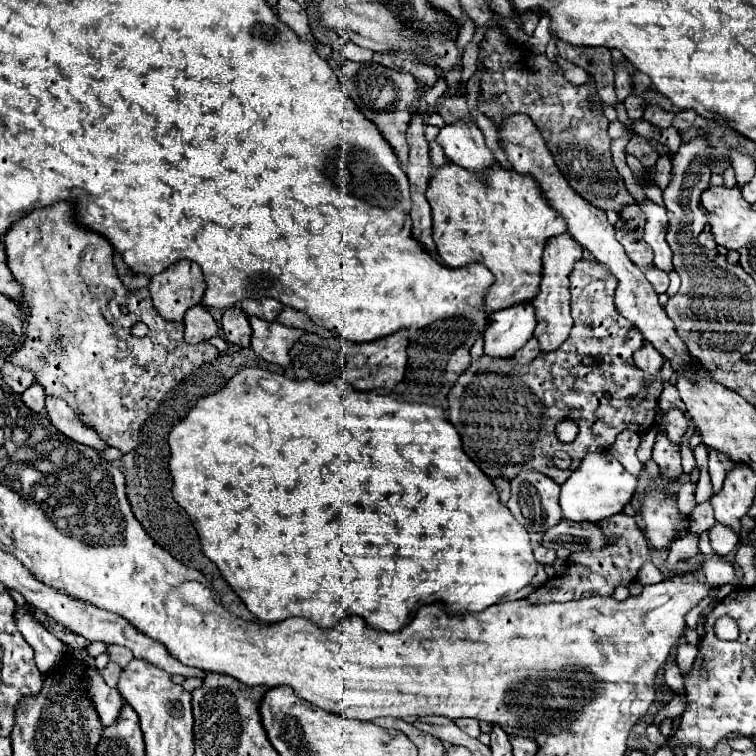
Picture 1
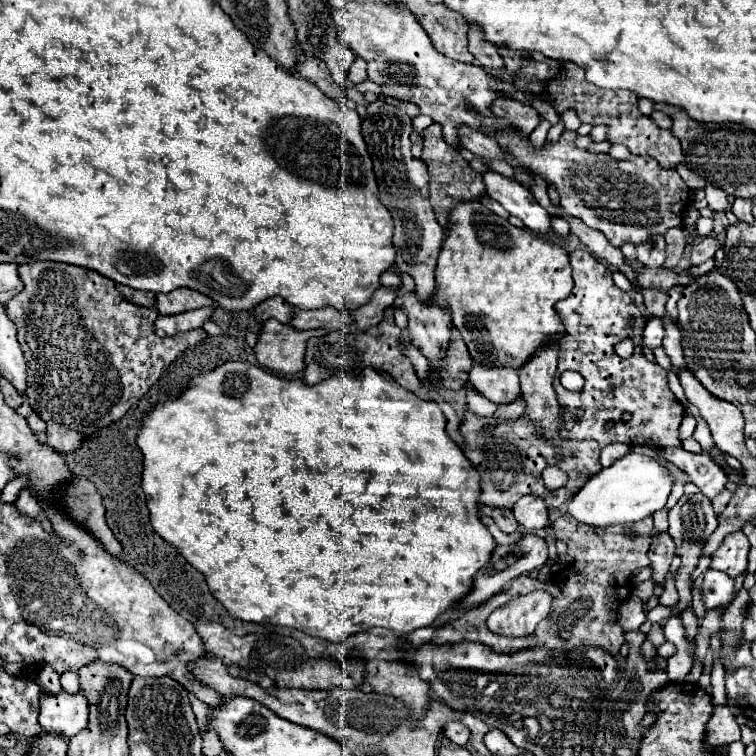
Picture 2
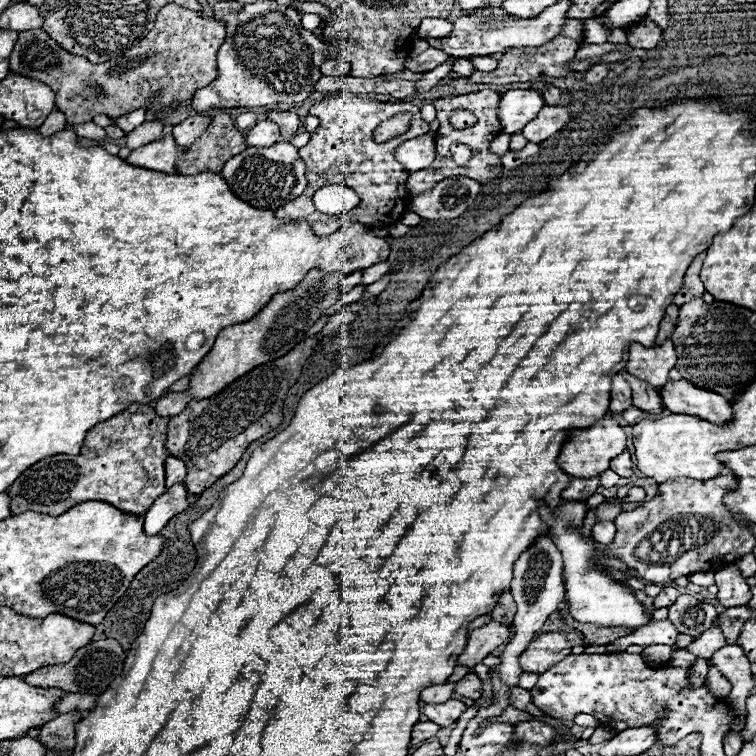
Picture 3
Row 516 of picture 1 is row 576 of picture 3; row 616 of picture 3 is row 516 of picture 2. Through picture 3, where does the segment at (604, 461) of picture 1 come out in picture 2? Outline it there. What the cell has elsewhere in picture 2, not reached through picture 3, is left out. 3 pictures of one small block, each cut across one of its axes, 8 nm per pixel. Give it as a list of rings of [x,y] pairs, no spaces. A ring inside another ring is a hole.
[[[628,452],[624,458],[616,460],[610,468],[592,476],[584,488],[568,502],[568,514],[590,526],[610,526],[610,524],[634,524],[654,512],[662,510],[670,490],[674,486],[674,476],[666,466],[654,458],[638,452]]]

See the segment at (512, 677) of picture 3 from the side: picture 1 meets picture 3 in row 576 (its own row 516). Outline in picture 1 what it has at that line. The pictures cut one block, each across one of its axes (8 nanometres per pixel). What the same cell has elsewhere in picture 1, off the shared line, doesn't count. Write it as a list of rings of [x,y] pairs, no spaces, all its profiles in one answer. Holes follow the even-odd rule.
[[[520,472],[512,482],[508,510],[534,534],[542,534],[562,520],[558,506],[560,486],[540,472]]]

